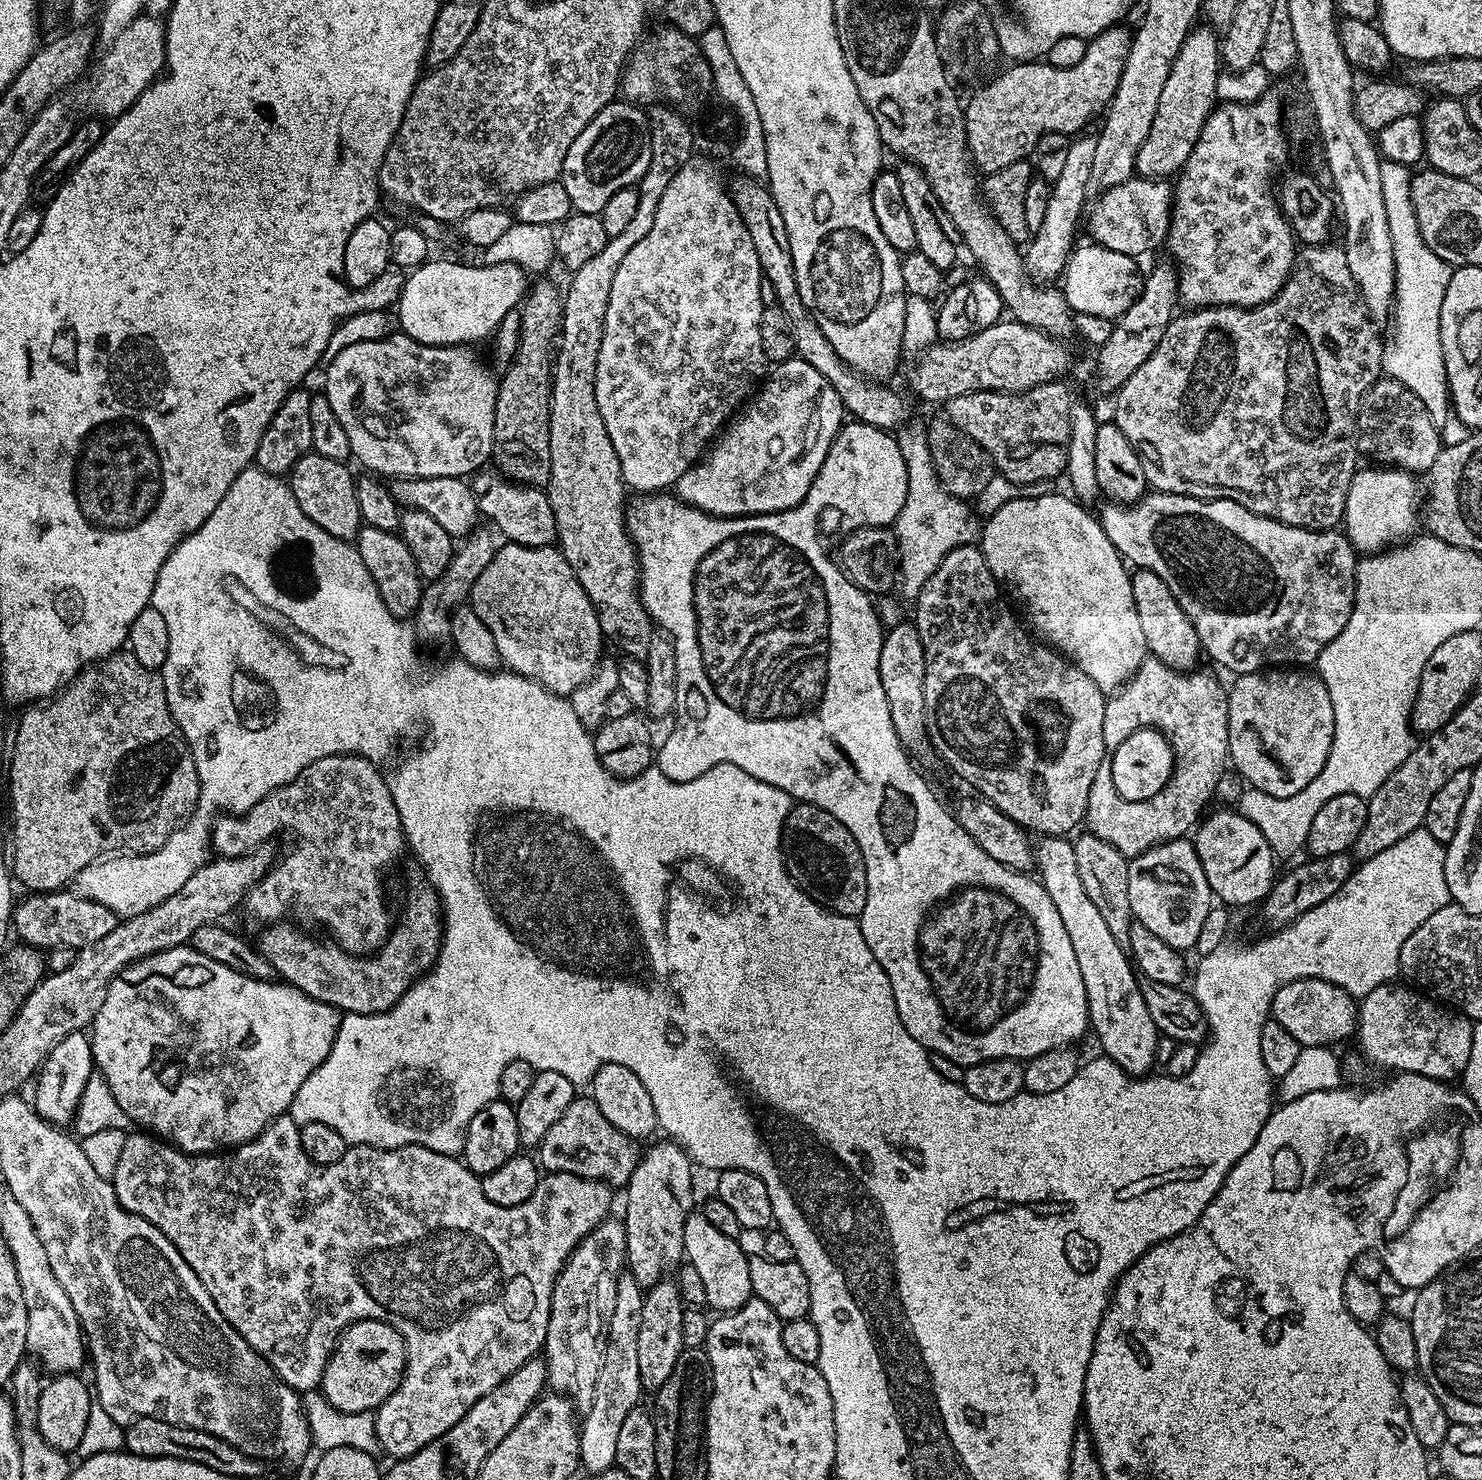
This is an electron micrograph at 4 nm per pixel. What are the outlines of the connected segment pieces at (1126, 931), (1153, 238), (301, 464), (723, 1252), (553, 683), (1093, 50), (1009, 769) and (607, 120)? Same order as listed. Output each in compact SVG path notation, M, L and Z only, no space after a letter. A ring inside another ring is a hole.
M1085 831L1083 835L1077 835L1072 845L1074 862L1078 862L1078 878L1082 878L1086 895L1094 901L1094 906L1102 913L1102 919L1106 922L1110 934L1114 934L1114 942L1127 946L1134 923L1127 873L1129 857L1123 856L1121 852L1114 850L1114 846L1110 846L1110 842L1102 842L1102 838L1098 838L1090 831Z
M1133 178L1099 194L1096 205L1091 205L1086 216L1088 232L1095 243L1119 254L1142 257L1155 244L1163 245L1168 239L1168 223L1172 220L1173 185L1167 179L1145 180ZM1092 212L1092 213L1091 213Z
M307 452L293 466L290 473L290 487L294 498L298 498L298 506L302 506L302 514L310 518L310 522L318 522L326 534L334 534L334 538L355 541L360 533L362 521L358 510L358 494L354 472L343 460L322 458L322 454Z
M693 1211L684 1223L684 1255L687 1263L692 1264L702 1277L708 1299L707 1307L713 1313L733 1312L753 1299L749 1253L740 1249L740 1242L735 1236L722 1234L722 1230L718 1230L704 1217L703 1211Z
M511 542L497 547L490 566L486 566L486 570L482 570L482 574L478 574L478 578L474 582L470 605L477 612L482 622L486 624L490 633L493 634L498 654L505 669L514 671L520 676L530 678L534 682L541 684L546 690L550 690L554 695L563 696L565 698L568 698L574 690L577 690L578 686L582 686L584 682L595 674L596 668L602 659L602 653L600 653L600 651L606 647L606 641L603 632L601 632L598 626L598 618L596 617L594 606L590 602L586 590L582 590L582 586L578 582L574 570L570 570L570 562L566 562L566 558L559 547L531 548L530 546L522 546L521 544Z
M1120 27L1107 28L1091 37L1086 46L1086 54L1082 54L1082 62L1078 62L1078 66L1059 68L1047 62L1012 62L1007 65L1009 68L1005 72L998 73L985 88L978 89L969 100L967 97L964 104L964 129L973 165L984 174L997 172L1002 170L1002 166L1010 166L1010 162L1028 160L1036 151L1038 138L1047 132L1076 134L1085 129L1082 127L1096 115L1097 119L1118 90L1118 82L1128 57L1130 32Z
M976 544L958 546L942 558L938 570L930 574L926 586L922 586L920 595L915 597L916 617L914 623L922 638L922 650L926 654L926 714L928 715L928 736L932 739L935 755L941 756L962 779L977 788L979 795L998 810L1002 810L1012 821L1029 833L1040 832L1041 837L1067 837L1075 833L1076 827L1081 827L1086 806L1090 798L1090 786L1094 786L1094 774L1098 774L1098 766L1106 758L1102 742L1102 722L1104 721L1104 706L1106 693L1094 682L1094 678L1086 678L1082 670L1065 658L1059 651L1035 644L1026 633L1020 629L1014 613L1008 609L1006 601L1000 597L1001 585L994 578L990 566L986 566L986 558L981 554Z
M613 102L602 109L596 117L574 138L574 146L566 154L564 168L559 179L566 186L566 194L570 194L570 202L577 212L599 213L606 202L610 202L618 190L639 185L642 174L646 174L646 166L650 166L650 130L645 109L632 102Z

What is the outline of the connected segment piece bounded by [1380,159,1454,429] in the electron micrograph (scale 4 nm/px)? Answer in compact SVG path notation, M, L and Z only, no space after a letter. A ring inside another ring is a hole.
M1381 159L1380 169L1382 170L1382 199L1386 202L1386 222L1390 225L1390 242L1394 244L1394 266L1396 267L1396 298L1394 301L1394 319L1392 324L1392 344L1387 345L1384 353L1384 371L1383 375L1390 380L1402 382L1402 386L1406 386L1406 390L1410 390L1410 394L1415 394L1422 401L1422 406L1426 406L1427 412L1430 413L1430 418L1434 422L1434 426L1442 429L1450 417L1450 397L1448 395L1448 379L1446 378L1446 362L1442 354L1442 330L1440 323L1442 322L1442 298L1446 298L1446 286L1450 286L1450 278L1452 277L1454 268L1442 258L1438 258L1438 254L1434 254L1434 250L1430 250L1430 246L1426 246L1426 242L1422 238L1422 230L1418 230L1418 218L1416 217L1416 207L1412 201L1412 189L1414 187L1414 179L1410 173L1409 165L1399 164L1393 160Z

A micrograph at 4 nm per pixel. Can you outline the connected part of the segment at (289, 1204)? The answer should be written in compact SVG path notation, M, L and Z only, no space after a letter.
M291 1114L274 1118L250 1142L237 1144L235 1148L229 1148L227 1150L209 1152L202 1156L185 1154L181 1152L179 1148L173 1146L171 1143L165 1142L163 1139L157 1138L155 1135L145 1134L143 1131L136 1130L136 1133L126 1135L126 1146L122 1146L122 1155L118 1158L118 1170L114 1170L114 1174L110 1179L120 1205L122 1205L127 1212L138 1214L142 1218L146 1218L146 1222L158 1226L158 1230L162 1230L162 1234L166 1234L166 1238L170 1238L170 1242L174 1242L178 1254L182 1254L182 1258L186 1258L190 1270L194 1270L194 1274L198 1274L198 1282L202 1282L202 1286L206 1286L210 1298L214 1298L218 1310L228 1319L230 1326L234 1326L234 1330L238 1330L238 1334L242 1334L242 1338L246 1338L248 1345L250 1345L253 1350L260 1353L260 1357L276 1371L277 1378L282 1382L286 1382L286 1386L290 1386L296 1392L304 1393L310 1391L321 1383L324 1367L327 1366L328 1360L332 1356L332 1350L335 1348L337 1340L340 1339L341 1334L354 1322L358 1322L359 1320L381 1320L390 1326L394 1326L394 1330L398 1330L398 1334L402 1334L402 1338L404 1339L404 1345L408 1351L408 1366L404 1370L404 1379L401 1380L400 1385L394 1390L394 1394L390 1394L390 1398L386 1398L386 1402L382 1402L374 1412L376 1419L374 1422L374 1430L377 1434L379 1451L381 1453L389 1452L392 1458L414 1454L418 1450L425 1448L426 1445L432 1444L442 1434L446 1434L446 1430L450 1430L450 1426L454 1426L458 1423L470 1410L470 1406L474 1406L474 1402L478 1402L478 1398L490 1394L490 1390L494 1390L494 1386L498 1386L510 1374L514 1374L514 1370L521 1368L527 1360L533 1359L533 1357L543 1349L546 1330L550 1326L550 1306L552 1305L552 1295L554 1294L554 1282L558 1278L560 1271L564 1269L564 1264L568 1260L568 1256L580 1245L582 1238L586 1238L586 1234L593 1232L603 1220L609 1219L611 1212L608 1211L612 1208L612 1196L614 1196L613 1189L603 1184L601 1180L591 1180L590 1178L582 1178L581 1176L566 1174L565 1172L553 1172L551 1174L541 1175L538 1186L534 1190L534 1194L530 1194L530 1198L526 1198L526 1202L522 1202L518 1206L510 1206L509 1208L506 1206L498 1206L494 1202L490 1202L490 1198L486 1198L486 1194L482 1194L482 1186L480 1185L481 1177L475 1176L464 1164L463 1159L447 1156L446 1154L435 1152L426 1146L418 1146L417 1144L402 1146L401 1148L371 1148L368 1144L357 1144L349 1147L346 1154L342 1154L342 1162L316 1164L310 1158L306 1158L306 1150L302 1150L300 1125L294 1122L294 1118Z

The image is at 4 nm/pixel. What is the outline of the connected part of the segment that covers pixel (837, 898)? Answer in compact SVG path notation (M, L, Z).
M797 803L791 810L784 823L784 865L792 875L792 880L805 892L811 900L816 900L830 912L839 916L859 918L866 906L866 862L862 858L862 850L858 842L854 842L854 834L834 818L834 814L826 814L813 804Z

